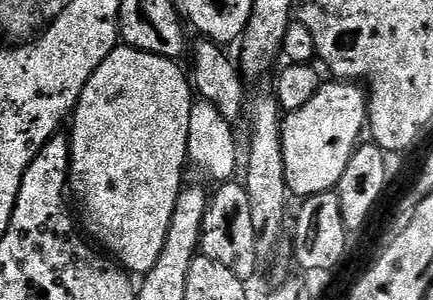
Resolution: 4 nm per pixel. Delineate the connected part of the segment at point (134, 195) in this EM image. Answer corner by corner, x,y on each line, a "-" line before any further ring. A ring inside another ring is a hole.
120,44
105,63
93,71
73,110
75,126
69,132
70,188
74,196
75,193
79,196
83,217
92,235
100,241
98,244
132,274
146,275
161,258
179,193
185,186
183,168
189,165
187,144
193,85
179,64
178,60
159,53
147,53
144,49

